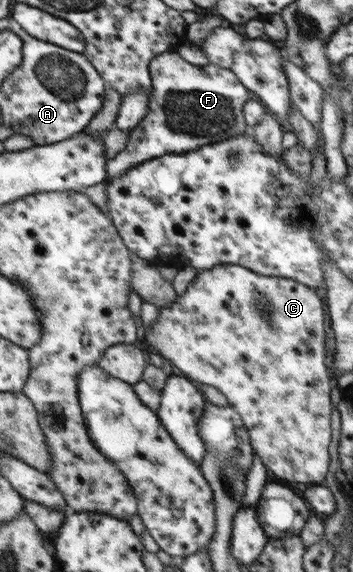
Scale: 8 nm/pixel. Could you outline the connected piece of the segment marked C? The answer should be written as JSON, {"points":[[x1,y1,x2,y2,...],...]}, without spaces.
{"points":[[216,265,210,270,201,270,194,277,194,280,186,288,186,292,177,294,175,302,170,306,159,308,160,318,158,322,146,332,146,340,154,346,159,355,171,361,171,363,182,371,182,374,191,379,195,384,217,388,227,399,228,405,240,412,249,436,252,439,253,451,256,452,259,460,275,476,283,480,294,480,294,482,319,482,322,484,326,474,330,474,330,414,332,414,332,398,330,398,330,376,326,368,326,312,324,304,318,298,313,288,304,286,290,278,280,278,274,275,261,275,250,270,249,267,238,265]]}

